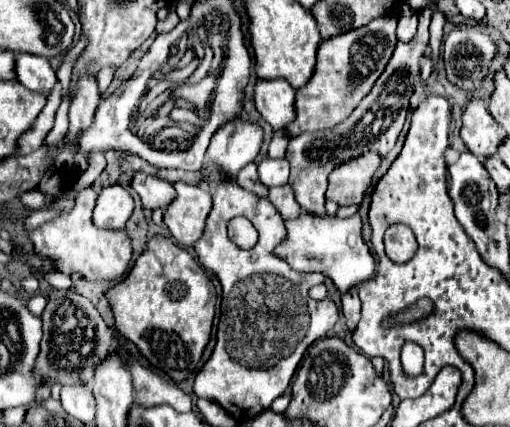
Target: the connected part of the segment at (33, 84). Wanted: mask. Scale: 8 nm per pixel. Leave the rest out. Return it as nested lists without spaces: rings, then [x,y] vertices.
[[[18,54],[16,60],[18,80],[32,92],[48,96],[52,86],[56,86],[56,70],[46,58],[34,54]]]

